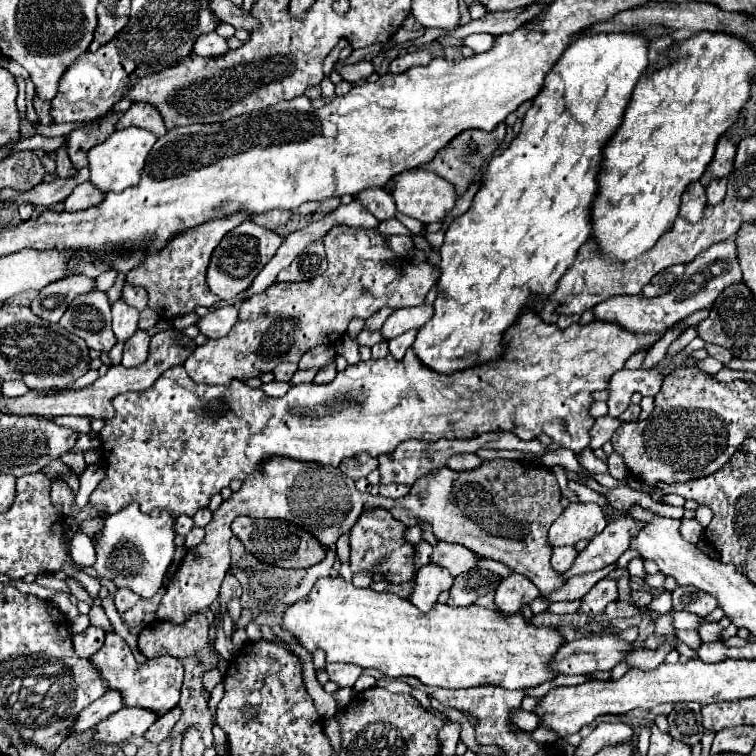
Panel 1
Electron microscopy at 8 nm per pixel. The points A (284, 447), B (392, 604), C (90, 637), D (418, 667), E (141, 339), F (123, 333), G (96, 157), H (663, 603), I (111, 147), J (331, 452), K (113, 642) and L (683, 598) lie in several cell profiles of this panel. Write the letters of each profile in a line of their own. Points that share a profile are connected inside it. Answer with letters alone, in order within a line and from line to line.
A J
B D
C
E
F
G I
H
K
L

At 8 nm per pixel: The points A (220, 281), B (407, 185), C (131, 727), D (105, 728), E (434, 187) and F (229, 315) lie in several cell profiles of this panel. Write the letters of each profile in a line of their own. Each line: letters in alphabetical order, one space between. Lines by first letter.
A
B E
C D
F

